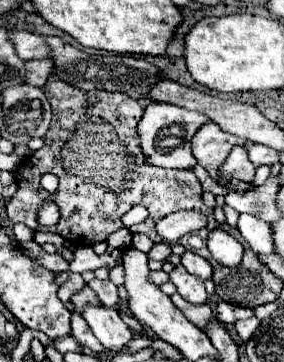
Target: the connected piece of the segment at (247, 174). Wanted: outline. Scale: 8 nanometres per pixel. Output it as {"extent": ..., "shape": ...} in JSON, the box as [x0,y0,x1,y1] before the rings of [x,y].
{"extent":[218,147,256,183],"shape":[[[234,147],[232,153],[228,155],[226,163],[218,169],[218,175],[226,181],[236,179],[236,181],[250,183],[254,177],[254,171],[256,171],[256,167],[250,163],[246,147]]]}

